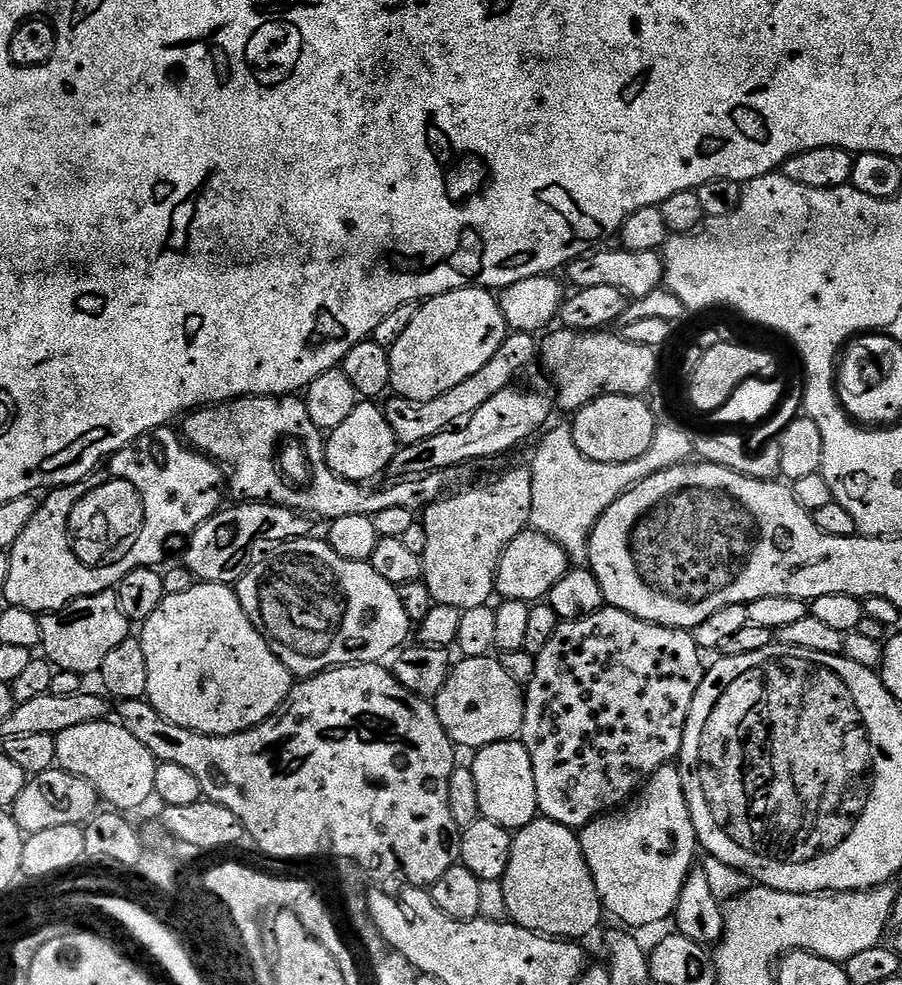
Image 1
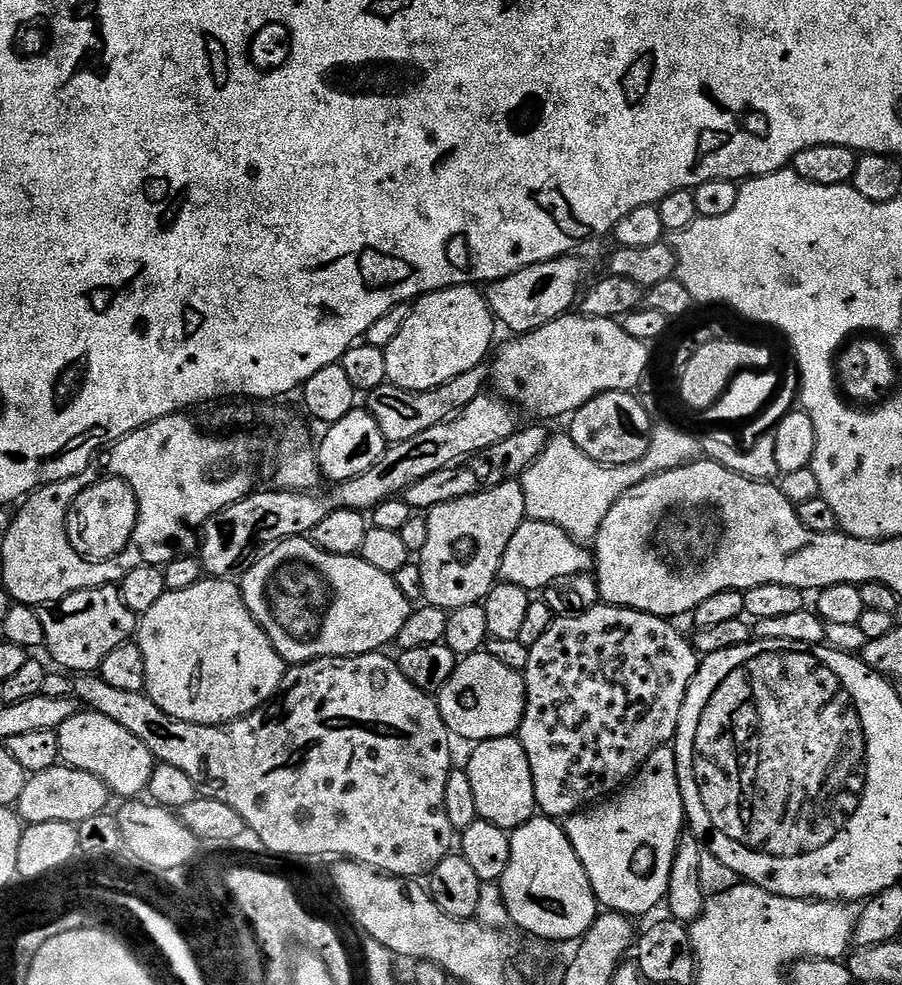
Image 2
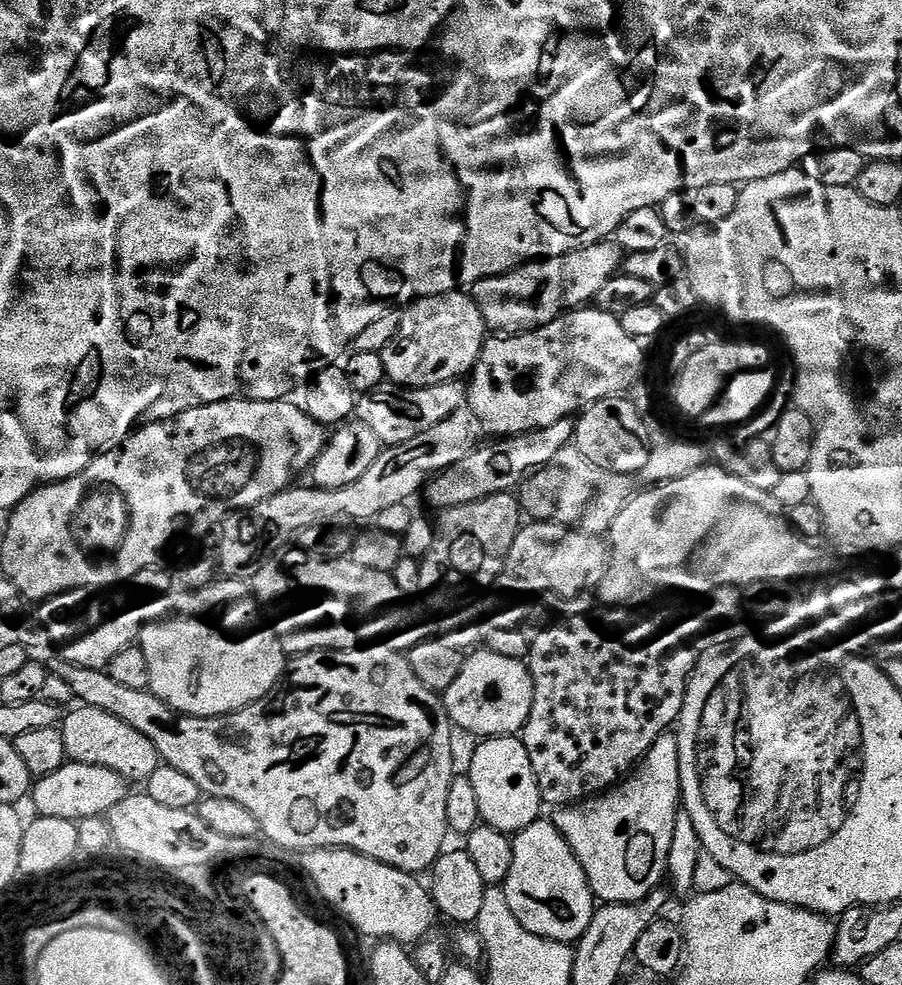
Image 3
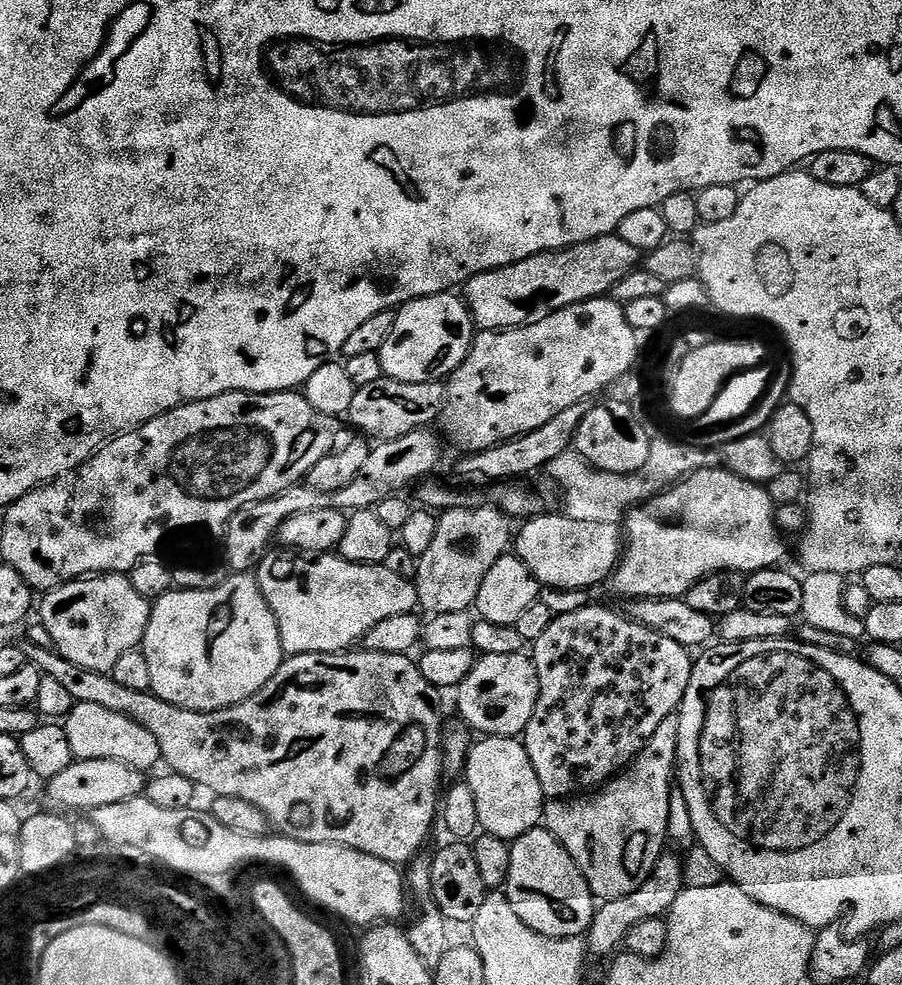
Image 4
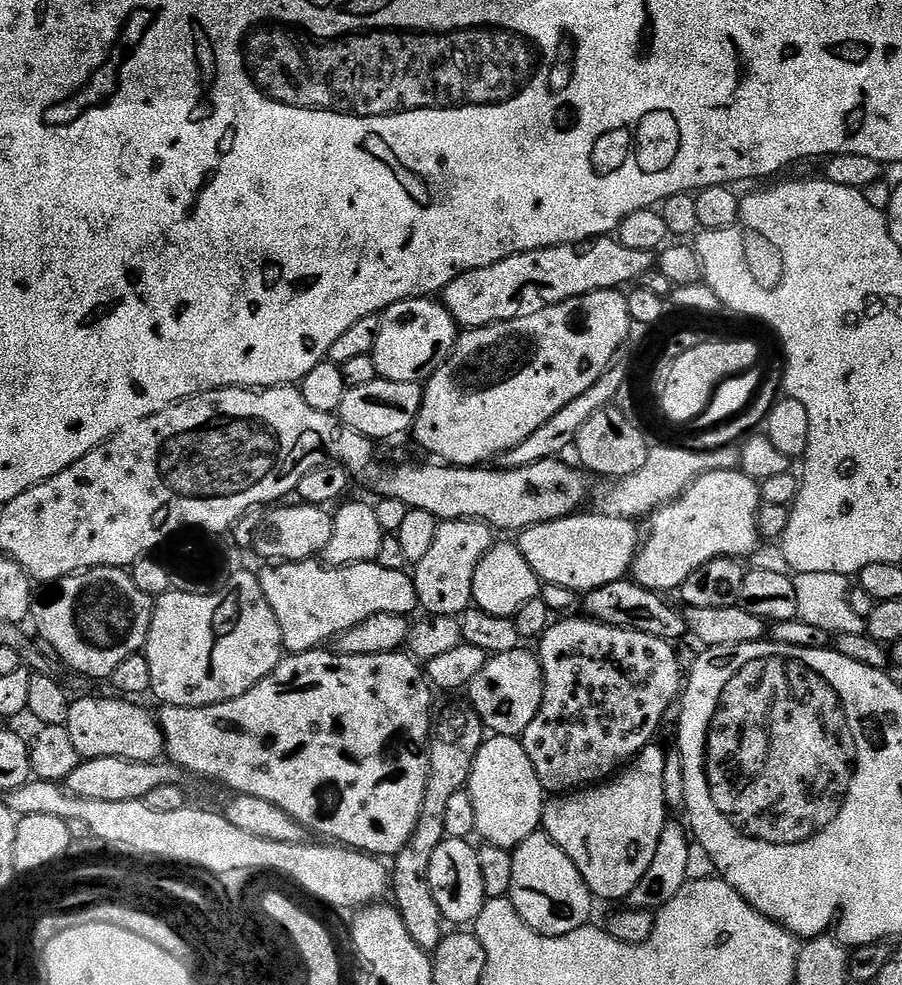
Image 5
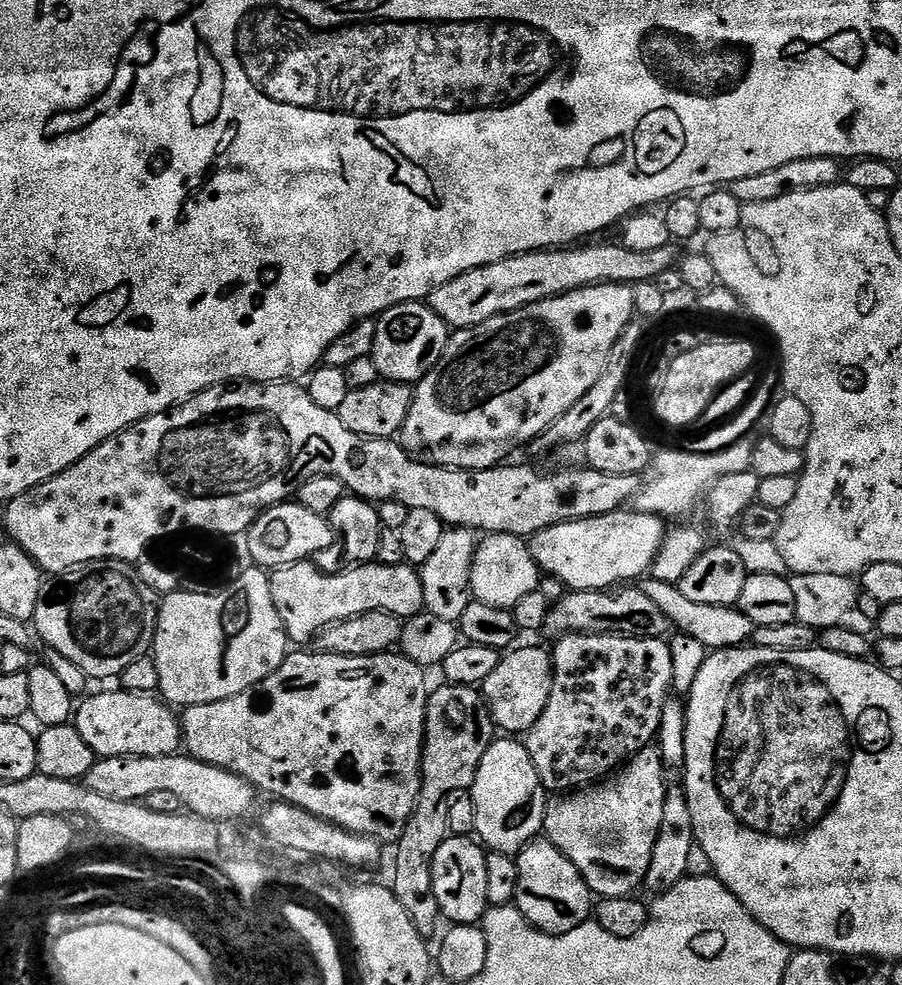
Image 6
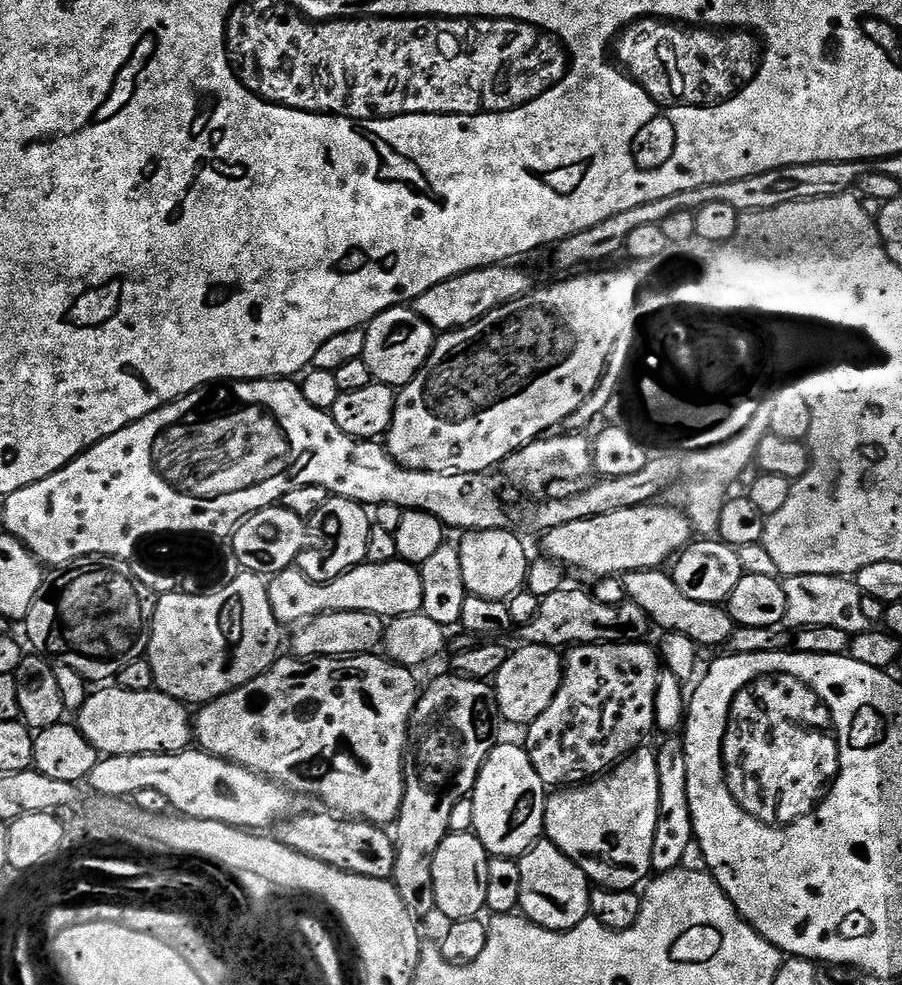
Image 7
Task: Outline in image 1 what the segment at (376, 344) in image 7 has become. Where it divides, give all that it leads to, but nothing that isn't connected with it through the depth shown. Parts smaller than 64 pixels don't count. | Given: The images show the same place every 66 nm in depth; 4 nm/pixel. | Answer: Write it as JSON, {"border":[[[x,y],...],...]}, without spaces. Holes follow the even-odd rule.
{"border":[[[459,288],[441,296],[433,296],[419,305],[406,330],[394,342],[388,353],[390,358],[391,391],[397,396],[405,396],[414,402],[430,402],[430,398],[438,398],[446,394],[446,390],[454,390],[458,382],[466,382],[470,374],[478,374],[494,354],[502,346],[502,342],[510,335],[506,318],[500,309],[499,299],[486,288]]]}

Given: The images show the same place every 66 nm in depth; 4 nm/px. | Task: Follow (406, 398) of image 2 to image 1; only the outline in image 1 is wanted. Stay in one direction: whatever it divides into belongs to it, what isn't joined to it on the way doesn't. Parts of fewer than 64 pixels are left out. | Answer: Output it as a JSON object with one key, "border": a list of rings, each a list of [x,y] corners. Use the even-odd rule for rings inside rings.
{"border":[[[512,332],[502,342],[498,354],[494,354],[494,358],[490,358],[490,362],[486,362],[486,366],[482,366],[482,370],[478,370],[478,374],[470,374],[470,378],[466,378],[466,382],[458,382],[458,386],[454,386],[454,390],[446,390],[446,394],[442,394],[438,398],[430,398],[430,402],[414,402],[406,399],[405,396],[389,395],[383,401],[382,407],[386,422],[390,422],[390,430],[394,430],[397,441],[401,445],[406,445],[433,436],[443,428],[450,428],[453,424],[466,419],[470,414],[474,414],[474,410],[478,410],[478,406],[482,406],[482,402],[486,402],[494,394],[498,394],[498,390],[513,387],[515,380],[512,379],[535,356],[537,359],[538,340],[536,344],[536,339],[537,337],[531,332]]]}

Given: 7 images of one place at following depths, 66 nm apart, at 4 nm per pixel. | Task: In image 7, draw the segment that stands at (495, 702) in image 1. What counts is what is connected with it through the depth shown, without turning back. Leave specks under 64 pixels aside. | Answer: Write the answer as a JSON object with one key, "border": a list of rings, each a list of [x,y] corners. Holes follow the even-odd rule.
{"border":[[[524,644],[506,658],[502,670],[494,677],[496,701],[500,707],[500,716],[512,724],[527,726],[533,724],[554,702],[554,694],[558,694],[560,683],[564,677],[564,660],[555,648],[546,645]]]}

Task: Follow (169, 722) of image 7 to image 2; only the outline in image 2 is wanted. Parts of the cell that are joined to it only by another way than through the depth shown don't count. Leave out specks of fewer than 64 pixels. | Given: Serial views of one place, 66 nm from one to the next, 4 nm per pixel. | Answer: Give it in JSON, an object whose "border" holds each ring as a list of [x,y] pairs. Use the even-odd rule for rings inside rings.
{"border":[[[77,710],[74,718],[66,718],[55,733],[61,761],[67,767],[86,770],[86,774],[102,778],[113,797],[136,798],[147,793],[150,774],[156,769],[158,761],[142,738],[134,738],[134,734],[130,734],[126,726],[118,726],[114,718],[106,718],[106,714],[101,712]]]}

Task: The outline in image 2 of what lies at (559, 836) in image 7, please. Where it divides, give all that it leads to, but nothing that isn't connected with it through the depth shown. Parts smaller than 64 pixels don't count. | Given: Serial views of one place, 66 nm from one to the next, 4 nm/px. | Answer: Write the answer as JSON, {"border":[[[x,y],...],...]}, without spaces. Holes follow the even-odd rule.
{"border":[[[675,747],[654,750],[627,786],[611,798],[567,817],[562,827],[586,870],[586,878],[590,878],[601,909],[637,918],[659,904],[661,907],[668,895],[676,847],[686,828]]]}

